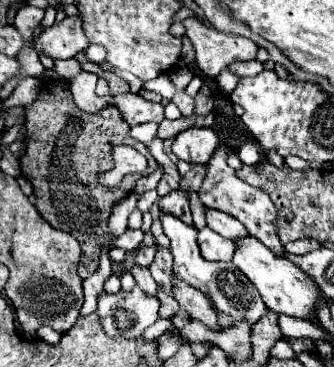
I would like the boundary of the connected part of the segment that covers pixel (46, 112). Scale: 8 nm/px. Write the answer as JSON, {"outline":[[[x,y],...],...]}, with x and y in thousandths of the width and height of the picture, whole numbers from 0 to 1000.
{"outline":[[[138,215],[114,264],[78,286],[78,417],[60,433],[66,477],[96,499],[108,569],[126,597],[162,624],[198,629],[234,651],[246,673],[234,749],[246,760],[287,744],[299,689],[347,651],[323,624],[323,591],[335,586],[341,559],[389,531],[407,493],[425,482],[389,477],[347,510],[311,510],[293,493],[299,471],[317,471],[341,455],[329,411],[347,395],[389,395],[413,411],[437,411],[443,455],[425,477],[449,477],[473,460],[473,444],[449,411],[389,373],[389,346],[371,341],[359,302],[347,302],[341,286],[323,286],[293,308],[246,308],[222,286],[204,232],[186,221],[168,226],[156,215]]]}

